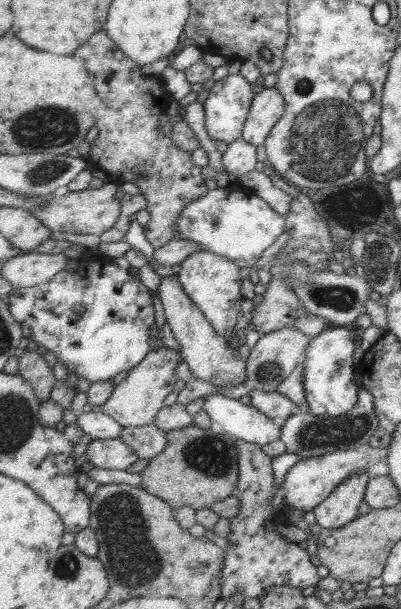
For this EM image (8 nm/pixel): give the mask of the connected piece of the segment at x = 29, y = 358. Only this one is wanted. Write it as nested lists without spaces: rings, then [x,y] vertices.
[[[25,349],[19,358],[20,372],[18,376],[24,378],[29,384],[32,384],[36,397],[40,402],[47,401],[53,392],[53,387],[57,382],[54,370],[50,370],[48,362],[45,360],[44,352],[36,350],[30,352]]]

